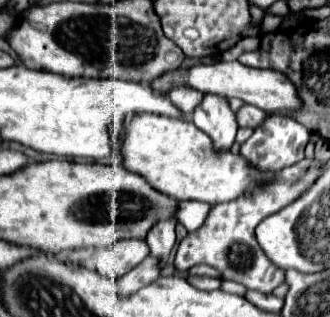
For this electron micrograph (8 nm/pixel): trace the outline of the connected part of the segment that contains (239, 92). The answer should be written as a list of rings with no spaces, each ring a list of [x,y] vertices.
[[[216,62],[216,64],[200,64],[194,66],[186,72],[174,70],[166,76],[160,76],[156,82],[150,82],[152,88],[158,88],[160,92],[168,92],[170,84],[182,82],[186,86],[192,86],[200,92],[214,92],[214,94],[222,94],[226,98],[242,98],[246,104],[254,104],[256,108],[264,110],[264,112],[278,112],[278,110],[288,110],[288,112],[298,112],[304,108],[304,102],[298,94],[298,88],[294,86],[294,82],[284,74],[284,72],[276,72],[276,70],[268,70],[268,68],[250,68],[244,66],[240,62]]]

